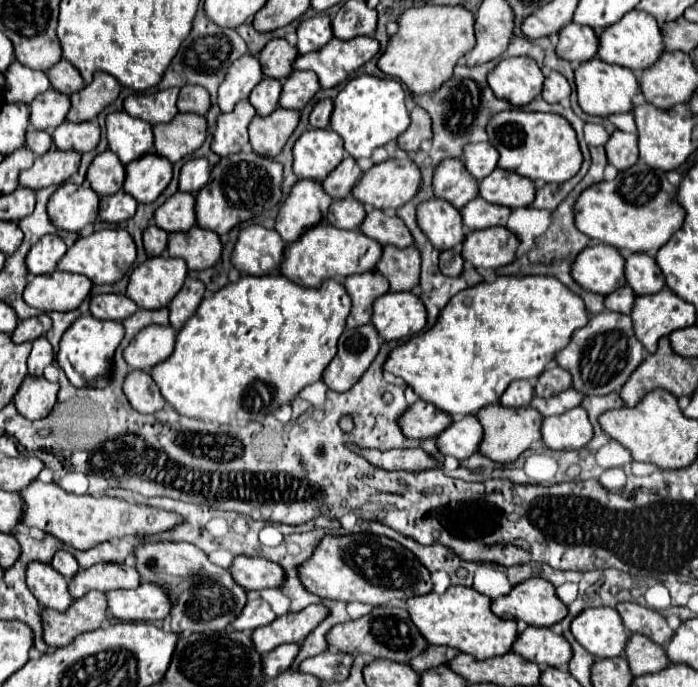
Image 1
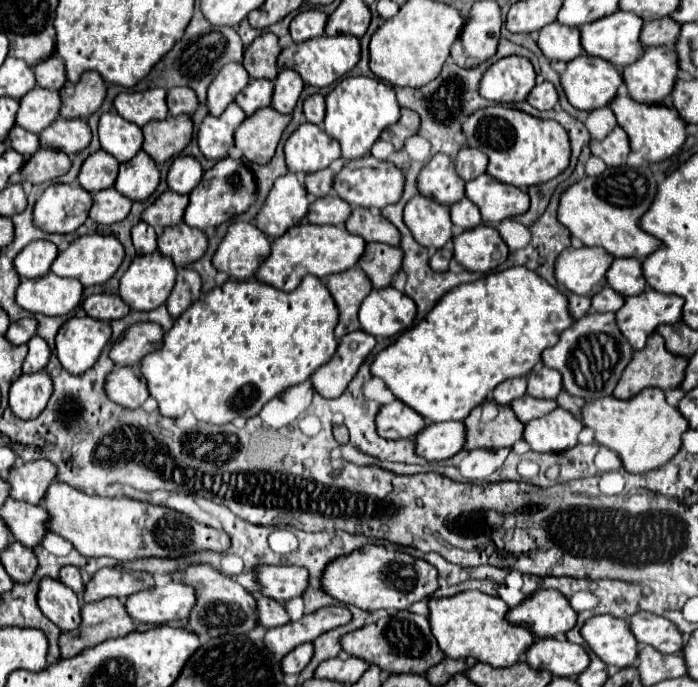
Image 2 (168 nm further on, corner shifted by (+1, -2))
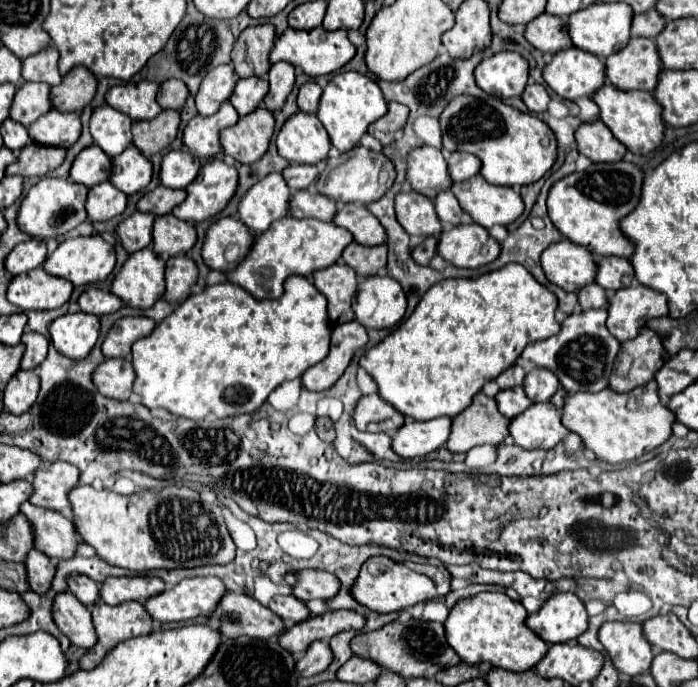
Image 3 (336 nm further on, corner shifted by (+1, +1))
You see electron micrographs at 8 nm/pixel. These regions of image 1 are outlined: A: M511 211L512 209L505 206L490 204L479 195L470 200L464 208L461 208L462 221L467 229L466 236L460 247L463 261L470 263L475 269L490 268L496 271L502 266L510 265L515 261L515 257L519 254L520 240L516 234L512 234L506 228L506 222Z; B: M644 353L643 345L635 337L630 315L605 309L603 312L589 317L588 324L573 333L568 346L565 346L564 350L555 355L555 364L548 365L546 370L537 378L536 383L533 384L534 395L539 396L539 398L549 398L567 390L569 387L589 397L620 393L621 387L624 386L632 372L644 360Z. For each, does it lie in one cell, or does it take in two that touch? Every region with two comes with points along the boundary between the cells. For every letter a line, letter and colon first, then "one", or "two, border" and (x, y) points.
A: two, border (505, 227), (503, 225), (492, 225), (467, 231)
B: two, border (555, 364), (568, 371), (571, 377), (570, 386)

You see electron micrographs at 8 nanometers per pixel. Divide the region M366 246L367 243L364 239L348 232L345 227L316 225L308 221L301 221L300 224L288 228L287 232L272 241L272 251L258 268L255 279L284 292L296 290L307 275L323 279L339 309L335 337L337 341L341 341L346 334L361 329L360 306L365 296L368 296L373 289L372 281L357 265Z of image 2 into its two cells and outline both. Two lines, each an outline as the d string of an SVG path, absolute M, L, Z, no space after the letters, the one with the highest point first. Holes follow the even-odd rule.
M301 221L300 224L288 228L287 232L272 241L272 251L258 268L255 279L278 290L293 292L307 275L325 280L327 276L346 272L358 266L357 261L360 261L366 246L364 239L348 232L345 227L316 225Z
M358 266L327 276L324 281L339 309L335 337L341 341L346 334L361 329L359 310L365 296L372 292L372 281Z

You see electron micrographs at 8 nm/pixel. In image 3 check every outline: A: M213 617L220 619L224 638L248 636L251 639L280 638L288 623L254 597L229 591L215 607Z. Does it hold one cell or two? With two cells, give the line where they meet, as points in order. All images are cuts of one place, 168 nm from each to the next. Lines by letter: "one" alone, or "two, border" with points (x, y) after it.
A: one

